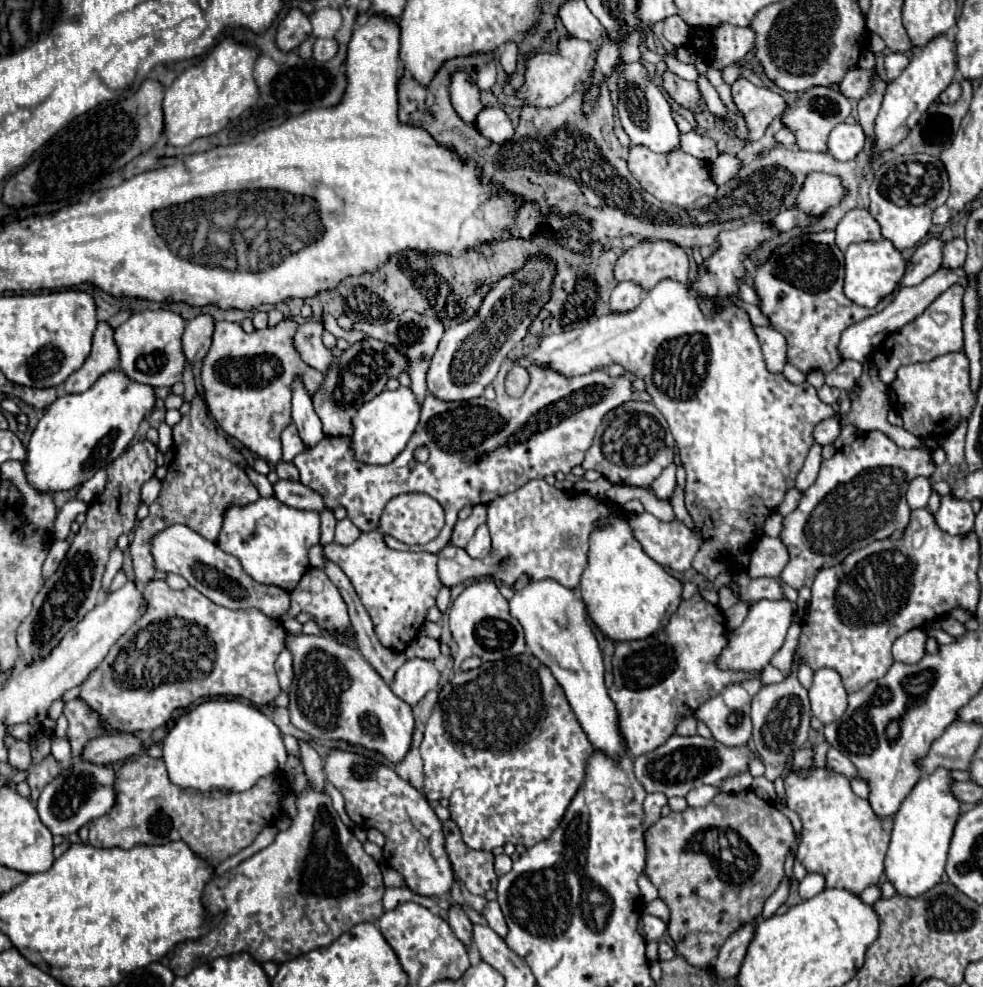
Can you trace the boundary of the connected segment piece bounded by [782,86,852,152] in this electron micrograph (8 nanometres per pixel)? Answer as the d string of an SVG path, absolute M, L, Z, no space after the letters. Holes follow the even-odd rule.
M816 86L804 92L804 96L794 104L794 110L782 116L782 122L796 134L796 144L802 150L828 152L826 148L830 136L828 130L846 120L850 116L850 110L852 110L850 100L844 94L840 94L836 87L833 89L833 87ZM817 97L826 97L834 102L836 112L826 117L822 115L814 106Z

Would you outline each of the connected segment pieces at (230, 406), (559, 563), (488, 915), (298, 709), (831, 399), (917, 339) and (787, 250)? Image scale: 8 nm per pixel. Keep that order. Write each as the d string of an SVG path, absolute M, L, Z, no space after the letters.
M292 318L272 328L254 330L252 334L246 334L236 322L216 322L212 346L202 366L202 388L212 418L228 436L240 440L248 450L266 458L270 464L282 460L280 434L292 424L292 382L300 378L310 396L314 396L324 382L324 374L312 370L300 358L294 344L296 330L298 324Z
M532 480L490 502L486 524L490 526L492 552L484 560L470 558L463 548L452 544L438 552L440 580L444 586L456 586L490 576L506 586L514 586L518 578L526 576L530 580L552 578L558 584L576 590L582 572L588 566L588 538L594 530L604 528L598 520L610 514L614 514L614 510L600 496L558 490L544 480Z
M490 900L490 902L484 906L484 918L488 920L488 926L490 926L498 936L502 936L502 938L506 936L506 932L508 932L506 920L504 920L504 916L502 916L500 906L498 906L496 900Z
M286 632L284 648L292 652L294 656L294 682L288 690L290 696L290 720L296 728L304 730L316 740L346 740L350 744L360 744L364 748L376 750L384 754L392 762L400 762L412 744L412 730L414 730L414 716L410 704L406 704L402 698L398 698L390 686L384 684L384 680L374 672L374 668L368 664L368 660L360 654L360 650L344 646L336 642L330 636L318 634L292 634Z
M822 386L818 390L818 398L824 402L824 404L836 404L838 398L840 398L840 390L838 388L830 388L830 386Z
M952 286L946 292L942 292L942 296L938 296L926 310L922 316L914 318L910 324L902 326L896 334L894 334L894 346L890 350L888 356L884 356L882 366L878 366L878 378L890 386L896 378L896 370L904 364L914 364L914 362L928 362L936 356L948 354L948 352L958 352L964 348L964 332L962 332L962 318L964 318L964 288L962 286Z
M822 230L822 232L812 232L812 234L800 234L786 244L778 246L768 260L760 262L754 266L754 290L760 300L760 310L762 314L770 320L770 326L776 328L780 334L784 334L788 342L788 362L796 366L802 374L810 374L814 370L820 370L822 374L832 372L842 360L836 360L836 350L840 344L840 334L874 314L874 308L862 308L850 301L842 292L842 282L844 282L844 254L834 242L834 232L832 230Z

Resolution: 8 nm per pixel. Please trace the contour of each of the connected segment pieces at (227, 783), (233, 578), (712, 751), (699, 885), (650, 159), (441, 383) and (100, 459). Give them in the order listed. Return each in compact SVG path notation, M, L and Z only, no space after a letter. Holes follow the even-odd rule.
M204 702L194 708L190 714L178 718L176 726L168 732L164 744L164 762L168 768L168 776L176 786L194 788L200 792L212 790L230 790L244 792L252 788L260 778L282 772L286 764L286 748L280 736L278 726L260 710L246 706L242 702Z
M184 524L168 526L160 534L156 534L156 538L152 540L152 556L156 562L156 570L184 576L192 588L196 588L200 594L204 594L218 606L224 606L230 610L256 608L264 616L272 618L274 622L282 622L282 616L290 610L290 596L286 590L252 580L244 572L236 556L220 550L216 544L208 542L206 538L202 538L200 534L196 534Z
M672 734L662 746L656 750L634 758L634 772L636 778L642 782L646 792L664 792L670 796L686 796L688 790L698 788L702 784L718 786L724 778L730 778L734 774L740 774L748 768L748 760L752 758L752 752L746 746L728 748L714 738L702 738L702 736L678 736Z
M744 790L744 792L736 792L736 794L716 794L712 798L712 802L704 808L686 808L684 812L670 812L668 816L662 816L658 822L654 822L648 832L646 832L646 876L650 878L650 882L658 888L658 894L660 898L664 898L664 902L668 904L670 908L670 922L668 922L668 932L674 940L674 948L680 956L684 956L688 962L692 962L692 966L712 966L724 940L734 932L738 930L744 922L750 922L752 918L756 918L760 912L762 912L762 906L764 906L764 900L778 888L780 880L784 878L784 860L786 860L786 854L790 850L790 844L794 840L794 828L792 828L792 822L788 820L788 816L784 816L780 810L776 810L774 804L768 804L764 798L760 798L754 790ZM748 888L748 898L742 894L744 890Z
M632 146L628 156L628 170L648 194L674 206L688 206L706 194L714 194L718 188L708 176L706 162L686 154L684 150L676 150L672 154L652 154L644 146Z
M536 254L526 260L526 264L516 270L514 274L504 276L498 280L482 300L478 312L458 324L450 326L438 350L432 356L430 370L428 370L428 390L440 400L468 400L482 396L484 388L492 384L494 376L498 374L500 364L504 362L506 354L518 346L528 336L530 324L542 306L552 298L556 278L556 264L544 254Z
M110 370L108 374L102 374L86 392L80 394L66 394L56 398L42 420L38 422L36 430L32 432L30 444L28 444L28 454L26 454L26 464L24 472L28 482L38 488L40 492L56 492L56 490L74 490L78 488L84 480L92 478L92 474L100 468L106 468L112 460L116 460L134 434L138 432L140 422L156 410L156 390L154 386L140 384L132 380L126 372L122 370Z

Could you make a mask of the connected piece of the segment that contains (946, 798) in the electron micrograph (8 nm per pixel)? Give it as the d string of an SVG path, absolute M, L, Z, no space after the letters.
M942 766L936 768L932 774L926 774L916 782L916 786L902 800L900 810L894 816L892 840L890 840L888 854L886 854L886 876L894 884L896 892L902 894L902 896L920 896L920 894L924 894L926 890L936 886L936 882L940 882L940 878L944 874L948 846L950 846L950 840L952 840L954 826L960 818L960 800L952 794L952 786L954 786L952 770L942 768Z

